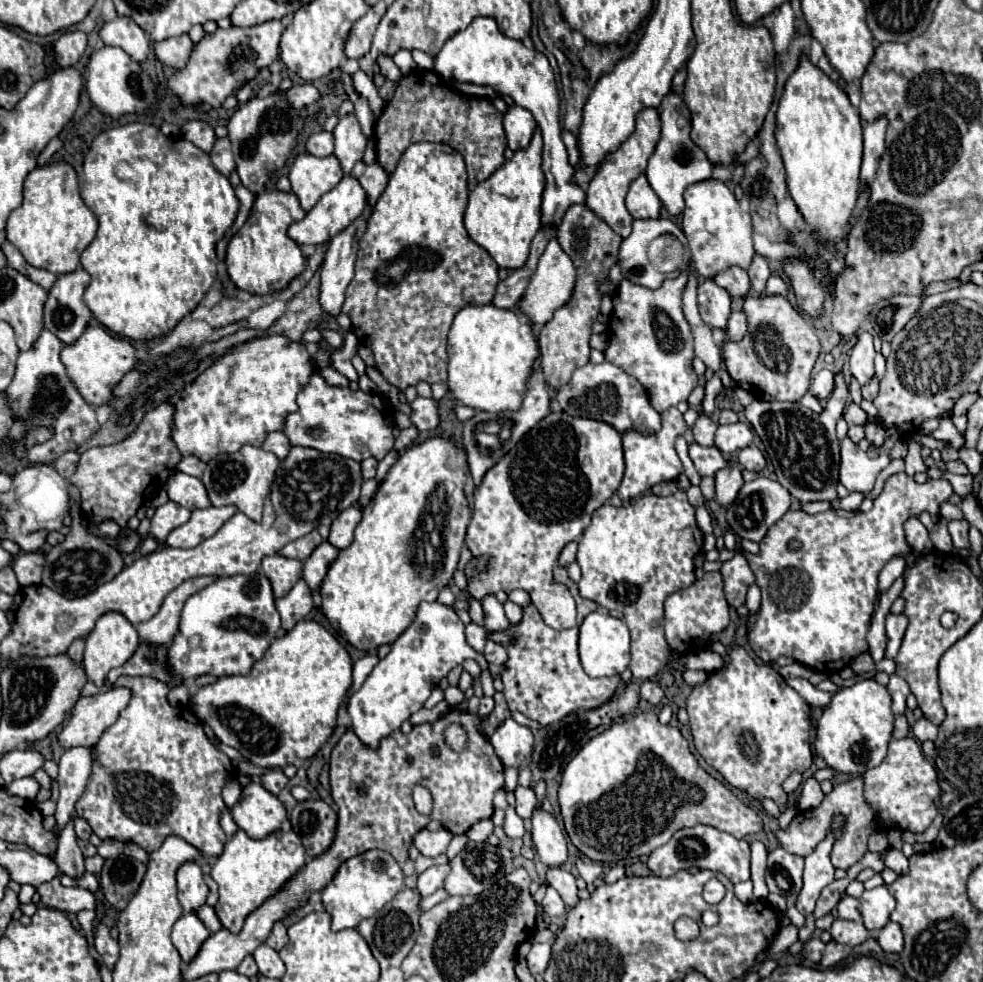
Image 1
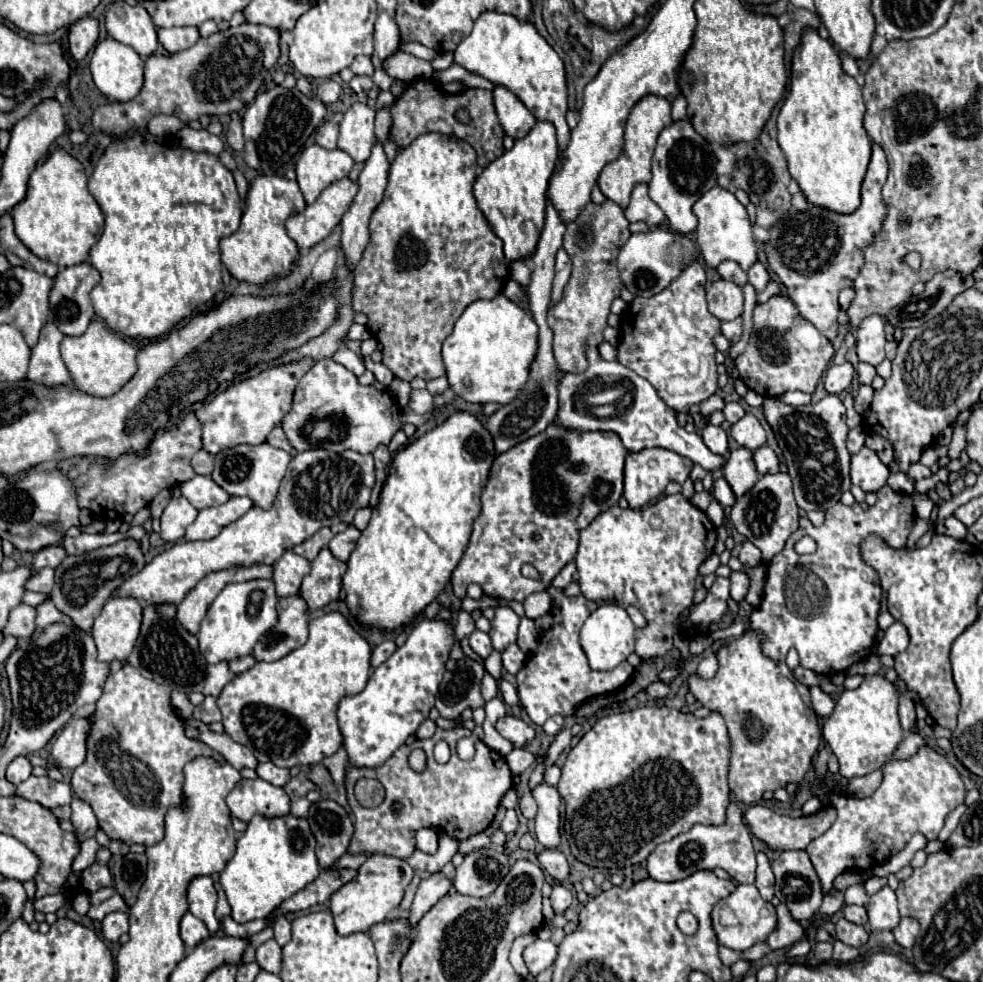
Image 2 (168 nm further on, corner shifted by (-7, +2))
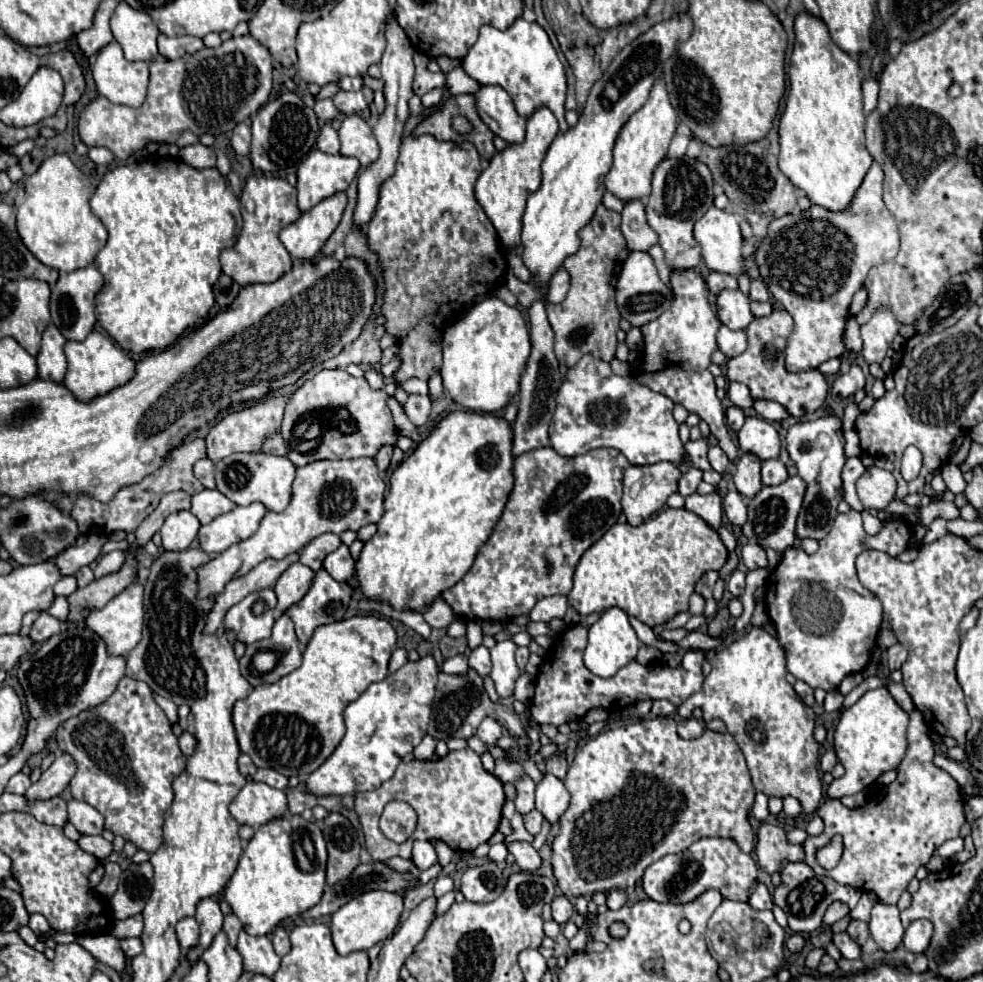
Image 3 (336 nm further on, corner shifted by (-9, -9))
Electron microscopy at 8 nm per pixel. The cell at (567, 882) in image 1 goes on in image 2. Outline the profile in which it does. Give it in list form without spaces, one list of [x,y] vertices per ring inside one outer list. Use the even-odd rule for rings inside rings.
[[[543,850],[539,854],[539,864],[545,868],[545,872],[557,880],[557,882],[567,882],[569,880],[569,864],[567,858],[559,850]]]

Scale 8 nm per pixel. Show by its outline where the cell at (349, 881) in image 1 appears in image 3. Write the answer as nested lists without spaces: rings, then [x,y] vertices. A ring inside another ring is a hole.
[[[369,891],[365,895],[359,895],[357,899],[351,899],[345,907],[337,909],[333,913],[331,921],[331,935],[333,945],[339,955],[349,955],[353,951],[367,951],[379,941],[385,941],[395,933],[395,927],[399,925],[399,917],[403,911],[403,897],[399,893],[389,891]]]

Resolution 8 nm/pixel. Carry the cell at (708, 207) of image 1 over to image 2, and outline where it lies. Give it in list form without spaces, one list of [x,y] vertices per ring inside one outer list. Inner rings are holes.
[[[715,186],[707,190],[695,204],[693,212],[699,220],[695,236],[697,236],[697,246],[701,248],[701,256],[705,260],[705,266],[717,268],[723,260],[733,260],[737,262],[743,270],[749,270],[757,262],[757,244],[751,234],[751,222],[745,206],[735,198],[733,192]]]

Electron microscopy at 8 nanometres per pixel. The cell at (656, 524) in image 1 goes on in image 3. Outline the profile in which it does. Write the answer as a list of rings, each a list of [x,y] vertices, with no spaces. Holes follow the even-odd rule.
[[[665,509],[655,519],[649,519],[639,527],[631,527],[629,523],[617,523],[597,543],[593,543],[583,553],[575,569],[573,589],[567,595],[567,601],[581,617],[587,617],[589,613],[601,613],[609,607],[619,607],[641,623],[655,627],[669,621],[677,613],[687,611],[689,597],[701,575],[707,571],[719,571],[725,561],[727,549],[721,543],[719,533],[711,529],[699,515],[687,509]]]

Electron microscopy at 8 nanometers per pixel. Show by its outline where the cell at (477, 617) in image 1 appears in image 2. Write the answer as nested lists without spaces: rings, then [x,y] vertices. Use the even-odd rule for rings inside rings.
[[[493,650],[491,654],[489,654],[489,658],[485,660],[485,668],[487,668],[487,672],[495,678],[495,680],[499,680],[501,678],[501,654],[497,652],[497,650]]]

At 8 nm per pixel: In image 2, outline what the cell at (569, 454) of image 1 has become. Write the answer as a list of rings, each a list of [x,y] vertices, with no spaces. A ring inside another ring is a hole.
[[[559,422],[549,424],[547,430],[499,454],[481,492],[483,508],[473,522],[469,546],[451,576],[455,596],[465,598],[467,586],[479,584],[487,596],[523,602],[529,594],[549,588],[559,570],[575,558],[581,530],[585,530],[597,514],[615,506],[621,498],[625,456],[627,450],[615,432],[575,432],[573,428],[563,428]],[[523,564],[535,566],[539,570],[539,580],[525,578],[521,574]]]

